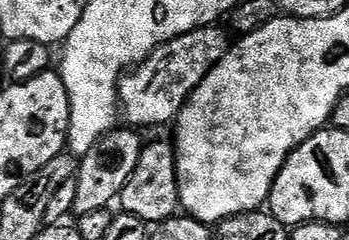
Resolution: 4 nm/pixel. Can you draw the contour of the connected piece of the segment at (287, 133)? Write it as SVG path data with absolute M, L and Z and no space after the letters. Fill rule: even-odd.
M280 17L271 19L266 26L261 26L258 30L251 31L238 46L233 46L230 50L226 49L213 63L208 76L200 83L193 97L175 119L175 127L177 126L175 153L177 155L177 184L181 192L180 205L188 217L196 218L199 222L216 224L236 214L249 214L252 210L261 210L268 203L271 188L283 164L289 158L289 153L295 147L302 146L312 134L316 134L333 117L332 108L327 108L327 18Z

